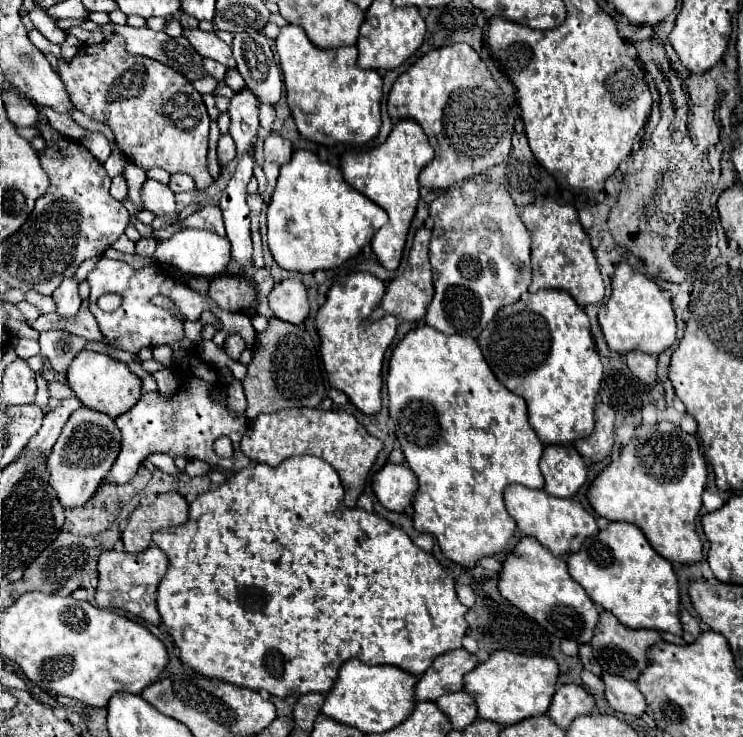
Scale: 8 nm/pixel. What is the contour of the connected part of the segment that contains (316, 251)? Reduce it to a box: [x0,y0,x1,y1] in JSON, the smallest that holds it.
[268,150,388,274]

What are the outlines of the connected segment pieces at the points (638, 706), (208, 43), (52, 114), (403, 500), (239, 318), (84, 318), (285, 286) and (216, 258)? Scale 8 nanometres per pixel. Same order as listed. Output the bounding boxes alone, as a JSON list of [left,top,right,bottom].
[[602,674,646,716],[184,30,236,68],[32,102,84,142],[372,462,418,512],[211,308,256,348],[68,308,104,342],[268,280,310,326],[156,228,230,278]]

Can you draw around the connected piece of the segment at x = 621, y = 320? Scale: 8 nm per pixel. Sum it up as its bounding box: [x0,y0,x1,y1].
[598,262,676,354]

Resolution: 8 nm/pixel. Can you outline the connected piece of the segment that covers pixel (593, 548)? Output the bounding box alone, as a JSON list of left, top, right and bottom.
[568,522,684,636]

